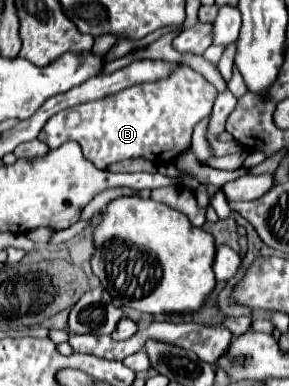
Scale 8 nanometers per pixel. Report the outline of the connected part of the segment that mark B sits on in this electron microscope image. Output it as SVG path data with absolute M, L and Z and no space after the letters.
M184 65L166 79L132 85L100 101L88 101L56 113L44 125L38 139L50 149L56 149L66 141L78 141L84 157L100 169L132 157L146 157L156 165L172 163L178 155L190 149L194 125L210 113L214 97L214 85L192 67Z

